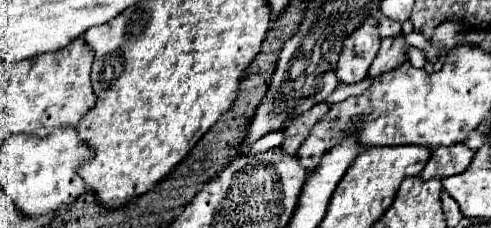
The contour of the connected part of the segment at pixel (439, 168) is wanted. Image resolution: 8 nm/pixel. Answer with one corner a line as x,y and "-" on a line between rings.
458,143
454,147
436,147
432,151
430,161
426,163
424,171
420,173
420,177
430,179
430,177
458,175
468,169
472,157
474,157
474,151
470,147
466,147
464,143

